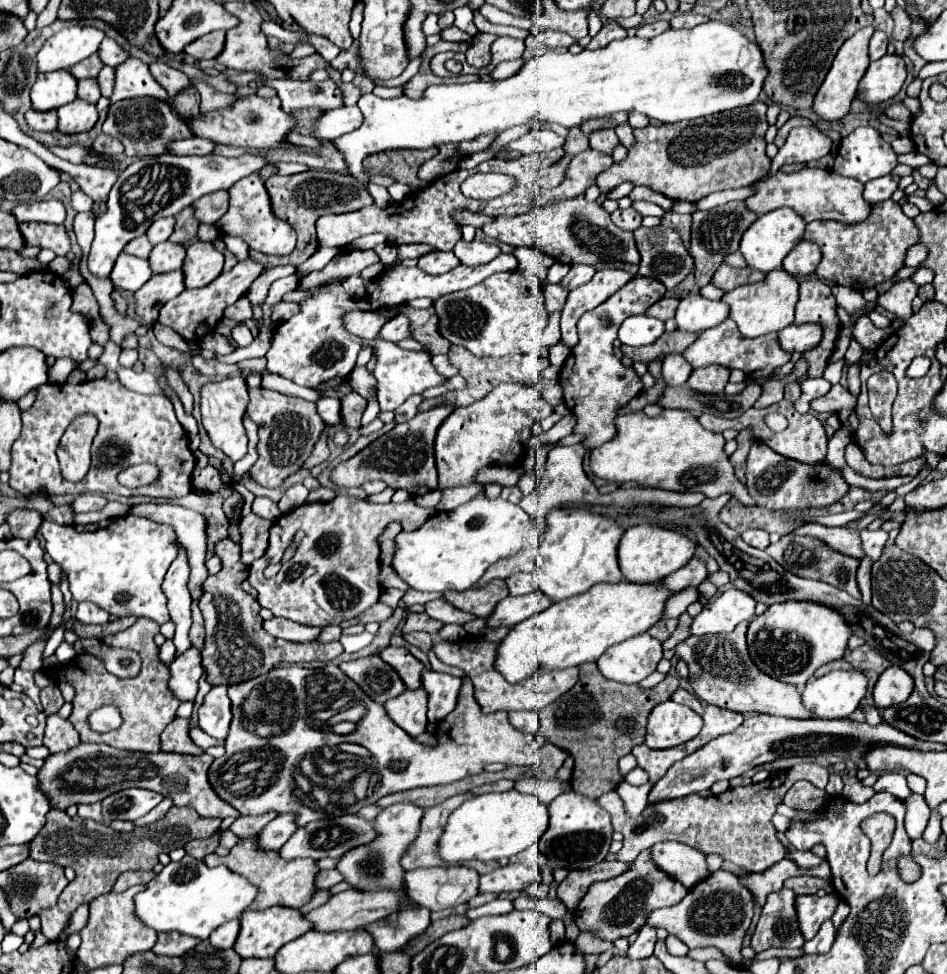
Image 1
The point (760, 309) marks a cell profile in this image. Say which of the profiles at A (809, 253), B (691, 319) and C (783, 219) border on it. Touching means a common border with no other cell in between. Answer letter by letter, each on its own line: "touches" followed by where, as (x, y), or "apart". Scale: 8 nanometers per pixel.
A: touches (787, 273)
B: touches (727, 307)
C: touches (773, 270)

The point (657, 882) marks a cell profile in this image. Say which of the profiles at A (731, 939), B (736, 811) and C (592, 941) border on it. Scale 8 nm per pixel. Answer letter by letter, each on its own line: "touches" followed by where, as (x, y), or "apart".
A: touches (666, 906)
B: touches (638, 855)
C: touches (596, 936)

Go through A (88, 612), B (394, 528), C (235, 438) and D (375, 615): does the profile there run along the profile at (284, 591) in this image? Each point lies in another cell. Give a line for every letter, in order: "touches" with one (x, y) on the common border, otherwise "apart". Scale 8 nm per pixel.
A: apart
B: touches (382, 532)
C: apart
D: touches (364, 612)

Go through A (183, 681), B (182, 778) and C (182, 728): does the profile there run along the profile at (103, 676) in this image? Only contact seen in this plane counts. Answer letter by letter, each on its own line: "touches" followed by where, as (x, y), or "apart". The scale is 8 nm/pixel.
A: touches (168, 686)
B: touches (119, 748)
C: touches (163, 731)

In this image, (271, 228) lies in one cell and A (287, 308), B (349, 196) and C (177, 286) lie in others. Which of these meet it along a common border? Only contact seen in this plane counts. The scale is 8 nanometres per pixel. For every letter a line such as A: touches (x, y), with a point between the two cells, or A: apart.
A: apart
B: touches (282, 219)
C: apart

